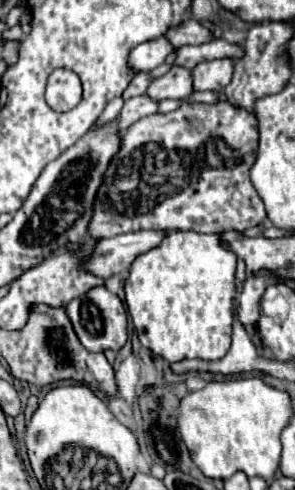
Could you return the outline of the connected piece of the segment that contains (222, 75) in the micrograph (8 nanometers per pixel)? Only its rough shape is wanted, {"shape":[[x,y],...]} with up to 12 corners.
{"shape":[[231,60],[193,68],[193,90],[221,92],[233,76]]}

